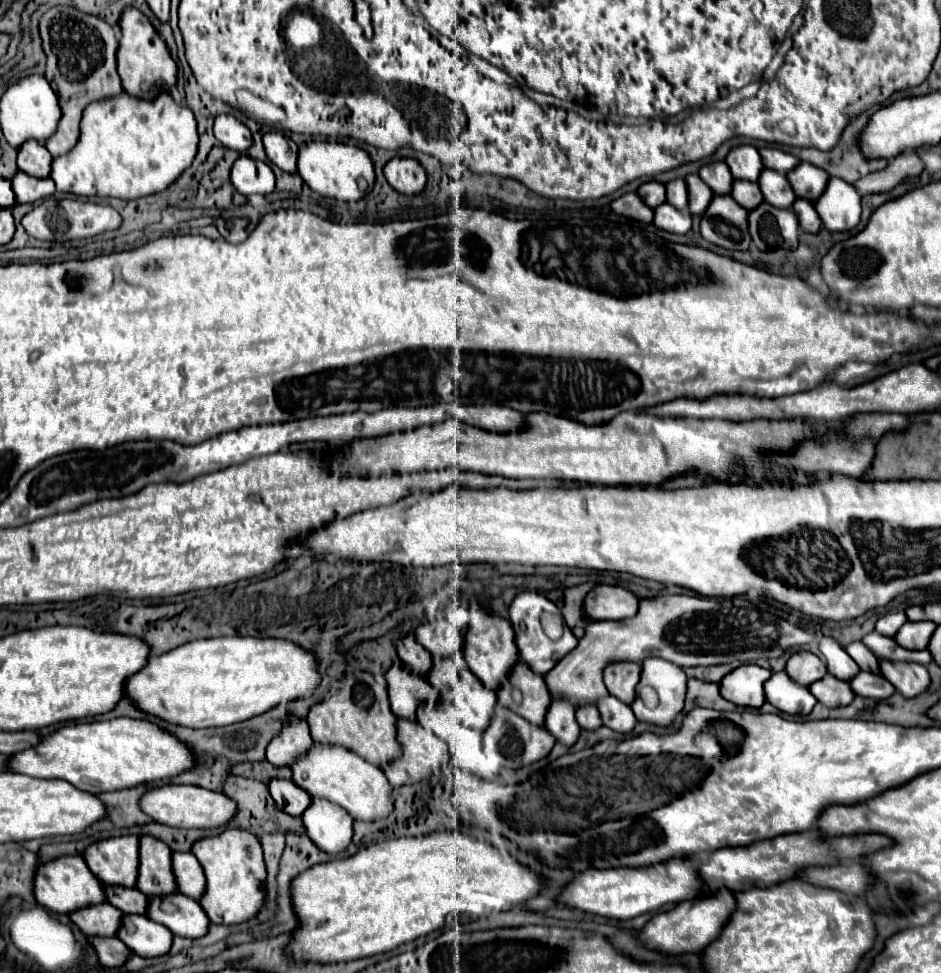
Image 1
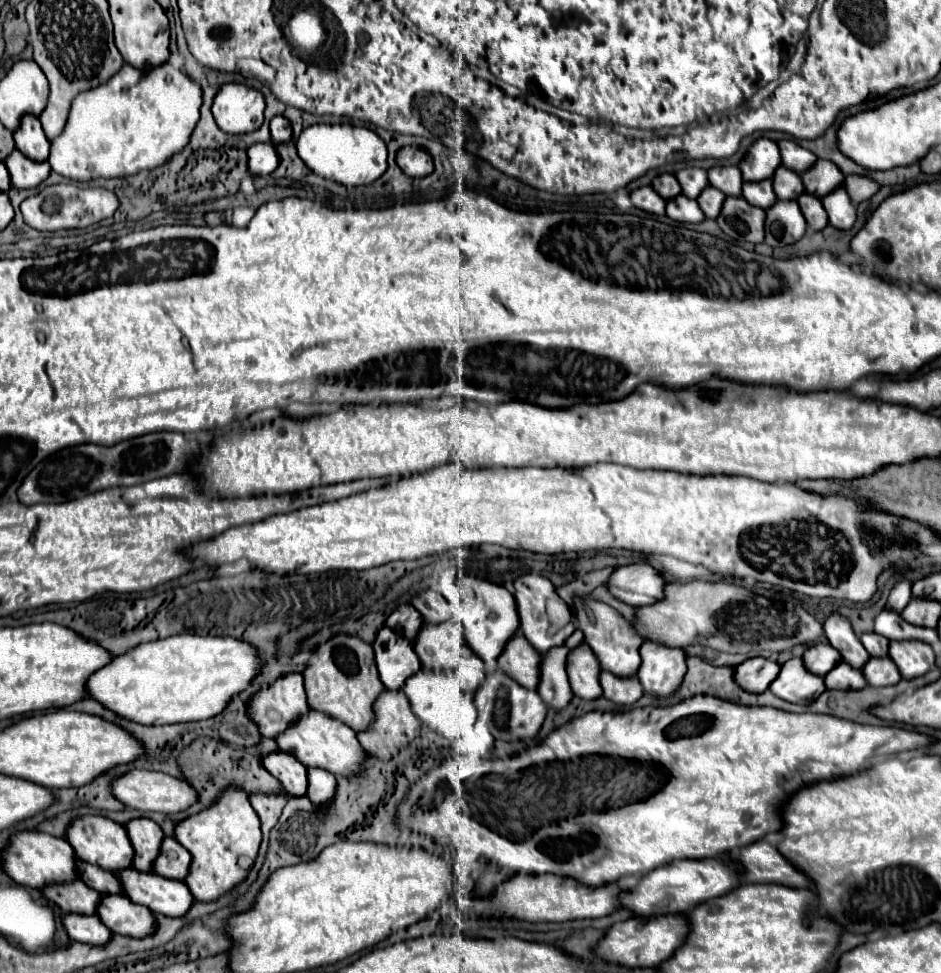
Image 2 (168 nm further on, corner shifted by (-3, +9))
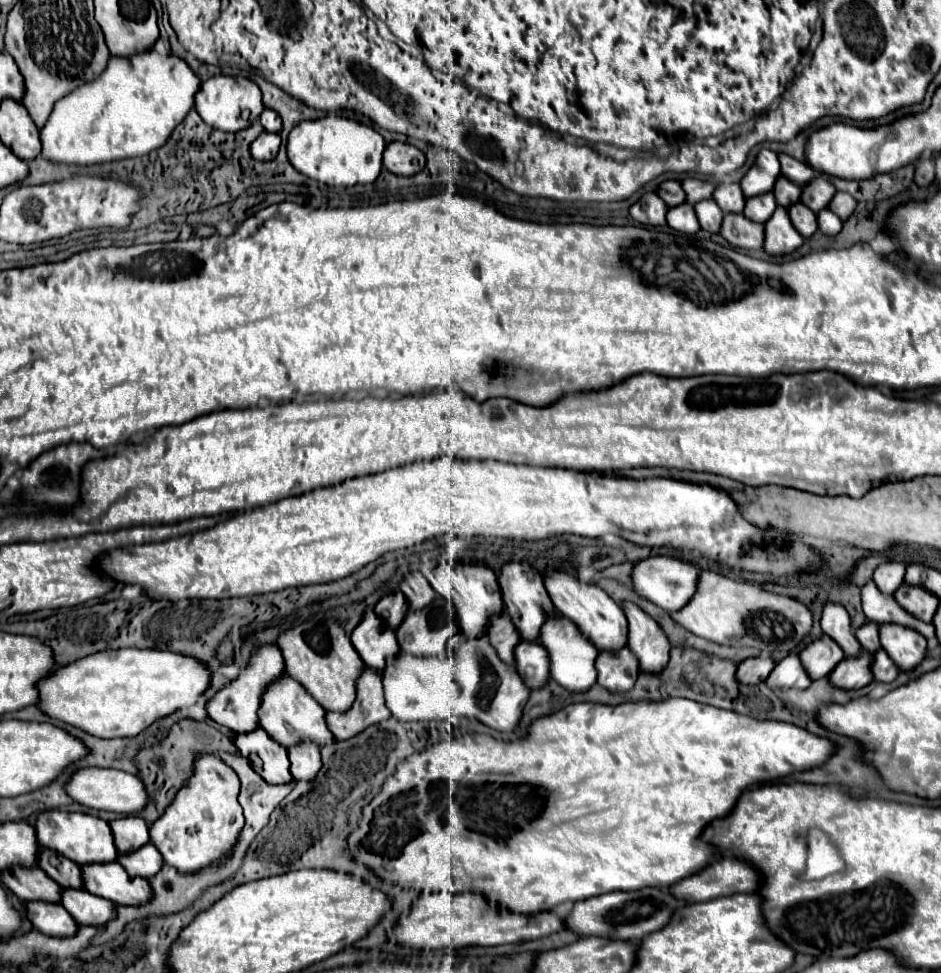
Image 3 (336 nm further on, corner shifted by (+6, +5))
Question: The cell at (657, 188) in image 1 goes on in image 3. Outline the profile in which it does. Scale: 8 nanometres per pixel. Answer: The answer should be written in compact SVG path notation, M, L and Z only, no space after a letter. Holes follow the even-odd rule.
M663 181L657 189L657 195L667 203L667 207L677 207L685 201L685 193L679 181Z

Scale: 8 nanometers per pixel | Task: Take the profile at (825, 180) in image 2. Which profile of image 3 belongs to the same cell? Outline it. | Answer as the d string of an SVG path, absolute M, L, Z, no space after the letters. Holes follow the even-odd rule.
M815 177L807 185L803 185L801 203L807 205L813 213L819 213L821 209L825 209L829 205L833 195L835 195L835 187L829 183L829 179Z

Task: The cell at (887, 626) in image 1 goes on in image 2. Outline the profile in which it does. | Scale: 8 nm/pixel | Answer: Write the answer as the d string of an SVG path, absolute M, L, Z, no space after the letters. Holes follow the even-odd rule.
M902 579L902 581L894 583L894 587L888 595L888 607L896 609L896 611L902 611L906 607L906 603L912 599L910 587L912 587L912 583L908 579Z

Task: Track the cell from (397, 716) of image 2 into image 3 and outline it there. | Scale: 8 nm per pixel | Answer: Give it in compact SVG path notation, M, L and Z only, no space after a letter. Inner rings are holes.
M367 667L357 681L357 699L349 713L327 713L327 725L337 741L347 741L371 723L381 723L389 717L393 715L385 705L381 675Z

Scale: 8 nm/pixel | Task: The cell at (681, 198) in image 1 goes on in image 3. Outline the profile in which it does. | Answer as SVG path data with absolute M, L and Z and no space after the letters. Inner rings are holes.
M695 177L683 179L681 185L683 185L683 191L687 195L687 203L689 205L695 205L697 201L703 201L703 199L711 199L713 189L715 189L713 183L701 181L701 179L695 179Z

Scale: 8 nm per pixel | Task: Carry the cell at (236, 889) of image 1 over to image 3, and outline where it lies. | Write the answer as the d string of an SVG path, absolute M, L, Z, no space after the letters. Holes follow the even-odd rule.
M213 755L199 757L195 765L195 773L189 779L189 785L185 785L185 789L177 793L169 811L165 811L149 829L151 843L157 845L165 863L173 865L179 873L197 873L197 871L203 871L207 867L227 861L231 857L231 851L237 845L241 829L245 827L245 817L237 801L237 795L239 795L239 777L233 773L233 769L229 769L219 757L213 757Z

